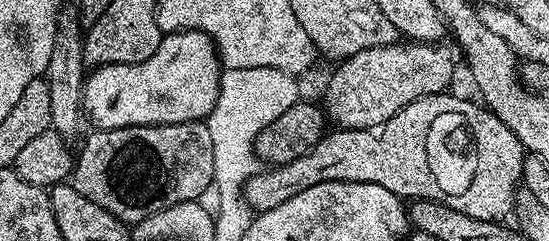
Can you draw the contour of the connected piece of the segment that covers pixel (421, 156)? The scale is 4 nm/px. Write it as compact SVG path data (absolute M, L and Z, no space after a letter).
M444 91L415 99L393 118L378 126L367 127L365 130L337 127L326 132L306 153L299 155L299 159L291 159L291 163L286 165L266 168L266 173L254 173L245 183L243 196L250 209L266 213L271 211L271 207L287 203L291 195L299 195L299 191L315 187L315 183L375 183L379 187L387 187L387 191L402 199L438 201L448 209L471 215L471 219L501 223L506 220L508 213L510 216L514 212L526 156L527 150L522 147L521 140L515 135L515 131L511 131L511 127L507 127L507 123L503 123L503 119L499 119L476 100L454 97L451 92Z

